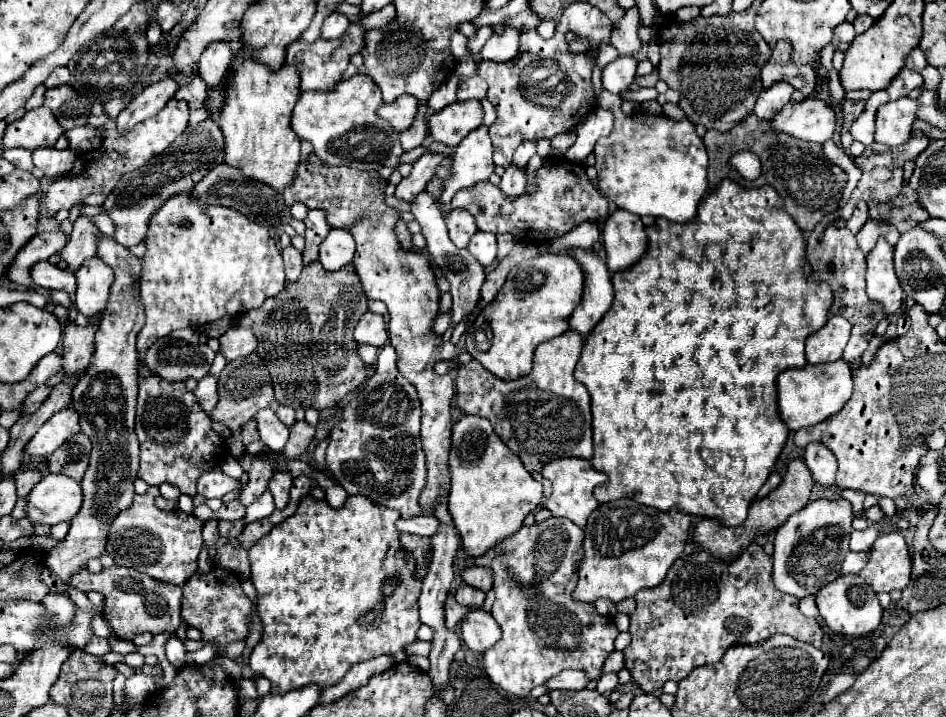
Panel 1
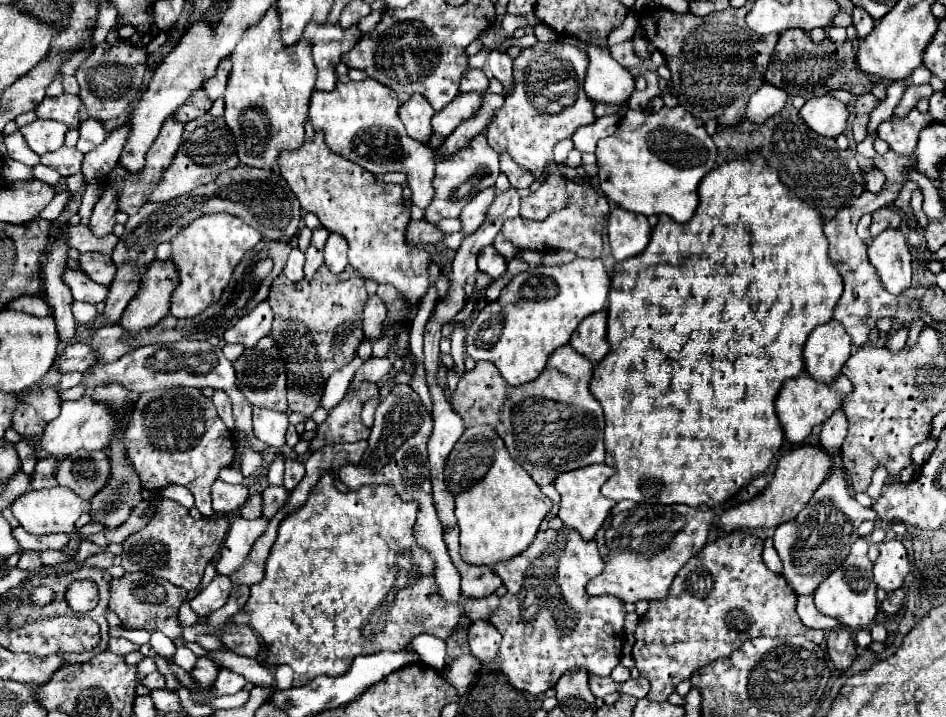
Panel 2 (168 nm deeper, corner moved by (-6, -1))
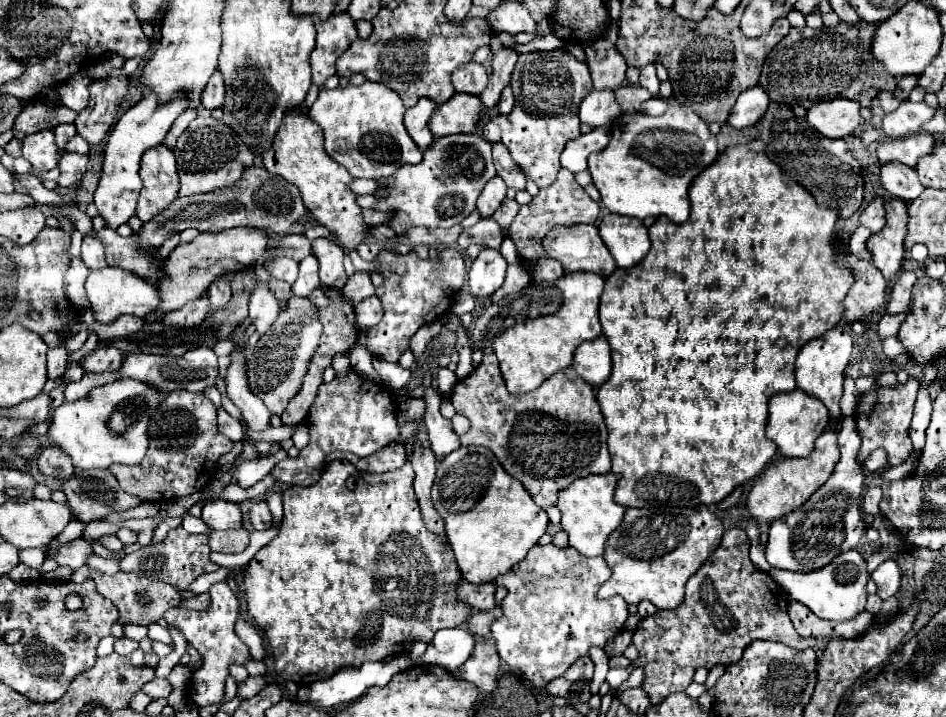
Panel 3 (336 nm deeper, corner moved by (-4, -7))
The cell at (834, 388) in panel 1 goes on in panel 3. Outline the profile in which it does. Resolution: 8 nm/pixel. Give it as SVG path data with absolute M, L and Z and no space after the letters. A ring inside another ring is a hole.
M795 389L791 393L777 393L769 399L769 419L765 435L777 445L783 457L809 457L815 439L825 431L827 425L829 413L825 405L815 397L807 397L807 393L803 393L801 389Z

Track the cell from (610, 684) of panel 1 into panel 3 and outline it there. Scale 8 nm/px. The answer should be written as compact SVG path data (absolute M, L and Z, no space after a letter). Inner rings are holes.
M609 669L607 673L607 683L617 689L621 683L625 683L629 677L629 669Z

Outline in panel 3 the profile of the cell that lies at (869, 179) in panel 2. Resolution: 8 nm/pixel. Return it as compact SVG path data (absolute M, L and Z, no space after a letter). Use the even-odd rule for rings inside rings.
M897 197L885 199L887 225L867 239L867 249L873 253L873 265L891 279L903 265L903 239L907 237L907 203Z

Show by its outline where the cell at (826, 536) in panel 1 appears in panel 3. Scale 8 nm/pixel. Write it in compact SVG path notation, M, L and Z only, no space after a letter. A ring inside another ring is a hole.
M845 417L839 429L841 459L835 473L821 485L797 511L771 521L767 541L767 561L771 567L787 571L819 569L835 559L839 553L855 549L861 539L861 495L865 491L865 469L855 459L861 445L853 417Z

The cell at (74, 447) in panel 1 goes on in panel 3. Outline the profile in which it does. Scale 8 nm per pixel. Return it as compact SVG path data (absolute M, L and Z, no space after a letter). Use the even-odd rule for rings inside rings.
M109 469L77 471L71 479L65 481L63 493L67 495L67 505L69 505L71 513L75 515L75 519L79 519L83 523L103 521L109 513L119 513L119 511L125 511L125 509L131 509L131 507L141 505L141 499L139 497L133 497L133 495L121 491L117 479L113 477L113 473Z

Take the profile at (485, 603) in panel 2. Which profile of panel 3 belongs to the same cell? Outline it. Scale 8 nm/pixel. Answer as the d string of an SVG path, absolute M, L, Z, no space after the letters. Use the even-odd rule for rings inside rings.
M501 607L493 609L493 611L477 611L471 615L469 619L469 631L481 639L491 637L491 623L501 617Z

